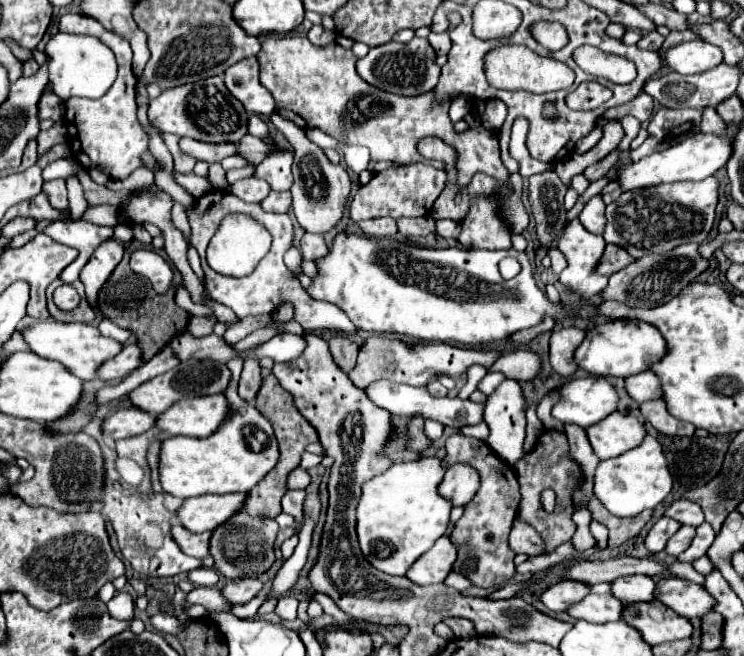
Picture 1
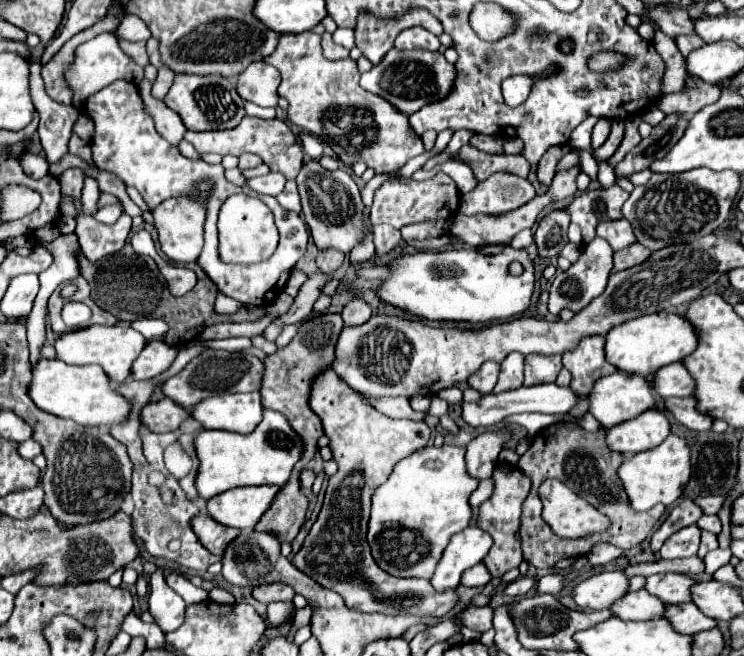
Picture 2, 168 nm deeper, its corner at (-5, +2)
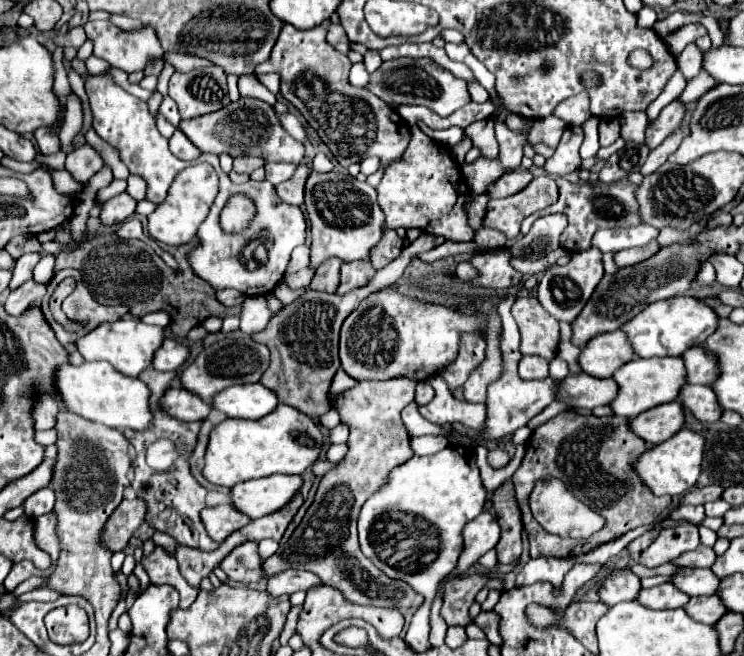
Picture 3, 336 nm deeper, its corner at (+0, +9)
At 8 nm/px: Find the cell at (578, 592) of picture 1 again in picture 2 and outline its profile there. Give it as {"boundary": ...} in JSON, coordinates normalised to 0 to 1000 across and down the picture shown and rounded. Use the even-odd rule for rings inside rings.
{"boundary":[[[812,870],[780,886],[769,898],[769,916],[780,928],[817,928],[833,907],[841,904],[844,883],[836,870]]]}

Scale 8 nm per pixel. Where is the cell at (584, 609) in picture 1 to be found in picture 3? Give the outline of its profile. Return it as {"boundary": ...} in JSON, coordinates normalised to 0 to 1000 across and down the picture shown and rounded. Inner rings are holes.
{"boundary":[[[886,890],[872,899],[864,899],[859,905],[862,921],[870,921],[872,927],[880,930],[894,930],[894,927],[918,927],[926,918],[926,909],[915,902],[907,890]]]}

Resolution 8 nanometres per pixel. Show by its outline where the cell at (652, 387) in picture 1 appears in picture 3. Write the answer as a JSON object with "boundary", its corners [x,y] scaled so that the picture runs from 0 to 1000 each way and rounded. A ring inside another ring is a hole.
{"boundary":[[[945,527],[926,530],[918,540],[923,552],[923,579],[926,585],[950,585],[956,588],[966,576],[966,549],[958,537]]]}

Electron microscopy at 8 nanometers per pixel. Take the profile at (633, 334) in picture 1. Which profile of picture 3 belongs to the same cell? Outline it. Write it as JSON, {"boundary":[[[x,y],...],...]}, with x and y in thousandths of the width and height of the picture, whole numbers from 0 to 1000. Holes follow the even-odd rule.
{"boundary":[[[910,451],[899,457],[886,457],[872,463],[859,482],[843,491],[843,500],[835,500],[848,512],[848,527],[862,546],[875,543],[915,543],[921,534],[945,524],[964,500],[966,482],[958,470],[931,451]]]}

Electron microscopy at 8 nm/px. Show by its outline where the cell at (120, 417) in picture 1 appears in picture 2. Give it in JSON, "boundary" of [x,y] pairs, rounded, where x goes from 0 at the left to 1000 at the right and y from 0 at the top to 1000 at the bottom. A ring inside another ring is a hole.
{"boundary":[[[215,608],[215,611],[202,611],[191,620],[188,627],[188,645],[191,651],[199,651],[207,660],[226,660],[242,651],[247,639],[253,639],[253,627],[245,623],[242,617],[231,614],[228,608]]]}

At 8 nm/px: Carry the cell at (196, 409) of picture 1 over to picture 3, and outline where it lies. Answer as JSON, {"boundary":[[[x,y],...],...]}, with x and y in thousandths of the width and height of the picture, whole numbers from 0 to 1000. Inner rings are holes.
{"boundary":[[[353,585],[310,588],[286,610],[289,622],[308,637],[353,637],[372,622],[372,601]]]}

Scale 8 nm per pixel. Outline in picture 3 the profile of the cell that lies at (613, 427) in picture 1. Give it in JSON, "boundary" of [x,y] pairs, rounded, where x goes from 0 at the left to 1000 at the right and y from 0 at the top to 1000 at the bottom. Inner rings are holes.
{"boundary":[[[905,610],[891,619],[880,619],[848,640],[848,655],[864,665],[872,677],[888,677],[910,662],[921,649],[918,613]]]}

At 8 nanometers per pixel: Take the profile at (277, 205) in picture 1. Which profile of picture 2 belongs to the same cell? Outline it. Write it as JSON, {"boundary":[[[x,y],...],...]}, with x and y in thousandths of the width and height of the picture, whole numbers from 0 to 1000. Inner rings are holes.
{"boundary":[[[387,276],[382,291],[371,303],[382,319],[403,325],[403,300],[401,300],[401,291],[398,291],[398,276]]]}

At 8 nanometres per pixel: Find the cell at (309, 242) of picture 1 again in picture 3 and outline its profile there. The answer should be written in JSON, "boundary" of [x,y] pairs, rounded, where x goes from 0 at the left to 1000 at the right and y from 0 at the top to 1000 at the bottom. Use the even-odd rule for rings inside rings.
{"boundary":[[[456,393],[437,396],[437,399],[426,409],[426,415],[423,415],[415,439],[418,439],[418,442],[429,442],[429,445],[450,448],[450,445],[453,445],[453,436],[456,436],[456,409],[458,409],[458,402],[461,402],[461,399],[458,399]]]}

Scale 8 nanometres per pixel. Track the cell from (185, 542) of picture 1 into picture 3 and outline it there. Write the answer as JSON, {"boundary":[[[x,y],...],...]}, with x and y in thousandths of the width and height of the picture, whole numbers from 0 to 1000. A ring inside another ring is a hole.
{"boundary":[[[316,771],[276,774],[270,780],[270,787],[273,787],[273,799],[276,799],[281,817],[289,826],[300,826],[305,817],[310,817],[316,808],[327,805],[337,793],[335,787],[329,787],[321,777],[316,777]]]}

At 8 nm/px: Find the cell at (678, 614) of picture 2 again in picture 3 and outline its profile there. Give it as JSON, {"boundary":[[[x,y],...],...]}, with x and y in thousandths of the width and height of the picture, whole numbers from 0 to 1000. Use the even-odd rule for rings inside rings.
{"boundary":[[[937,909],[937,912],[926,915],[921,933],[929,933],[929,939],[934,939],[934,945],[958,954],[977,933],[977,927],[966,909]]]}

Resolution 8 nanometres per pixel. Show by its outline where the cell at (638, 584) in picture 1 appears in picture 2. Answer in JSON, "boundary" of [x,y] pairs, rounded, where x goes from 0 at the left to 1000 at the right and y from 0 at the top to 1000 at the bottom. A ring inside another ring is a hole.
{"boundary":[[[887,873],[868,880],[866,898],[884,910],[890,919],[922,919],[927,916],[927,895],[933,883],[911,873]]]}

